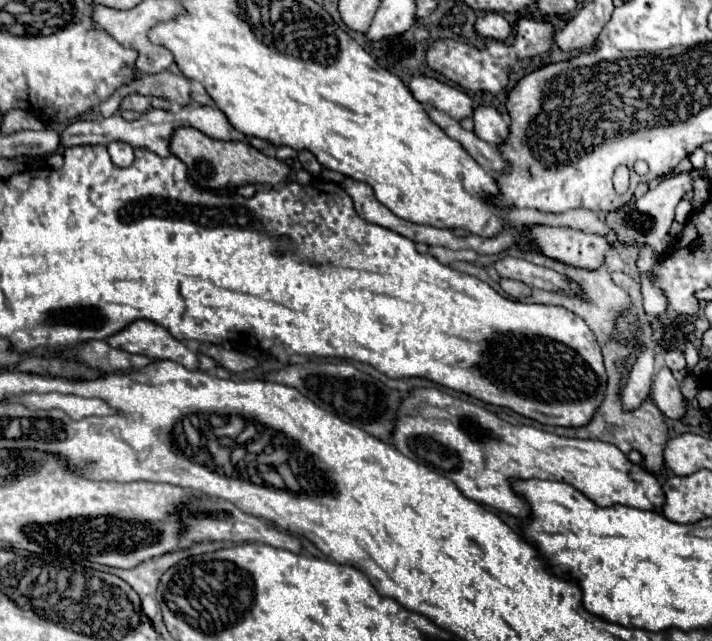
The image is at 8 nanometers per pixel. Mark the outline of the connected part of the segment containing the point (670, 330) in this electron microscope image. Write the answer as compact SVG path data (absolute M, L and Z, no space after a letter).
M687 316L683 318L681 322L671 322L671 324L665 324L665 332L663 332L663 338L661 338L661 346L663 350L679 350L679 352L685 352L685 344L691 340L691 334L695 334L695 324L693 324L693 318Z

